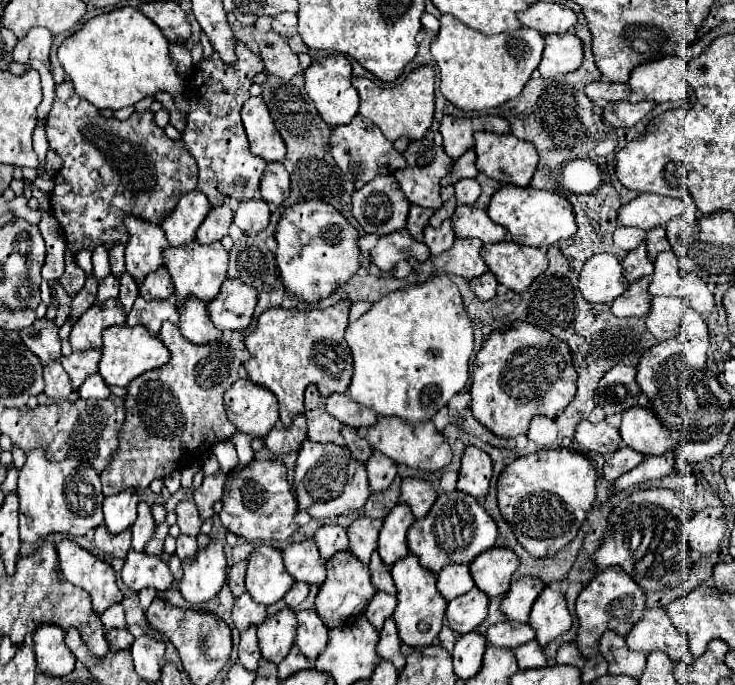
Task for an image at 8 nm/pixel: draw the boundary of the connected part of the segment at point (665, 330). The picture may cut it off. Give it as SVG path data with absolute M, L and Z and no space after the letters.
M656 296L652 298L652 308L646 316L646 328L658 340L674 338L678 334L682 314L684 314L684 302L680 298Z

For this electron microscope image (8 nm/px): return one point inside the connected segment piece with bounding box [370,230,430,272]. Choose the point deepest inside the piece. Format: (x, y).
(397, 246)

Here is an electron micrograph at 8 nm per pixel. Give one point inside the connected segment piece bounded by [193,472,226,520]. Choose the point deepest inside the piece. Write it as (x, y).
(211, 489)

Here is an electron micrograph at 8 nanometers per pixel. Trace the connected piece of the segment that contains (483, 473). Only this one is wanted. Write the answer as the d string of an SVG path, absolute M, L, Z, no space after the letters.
M468 446L462 456L462 466L458 474L458 490L468 492L476 498L486 496L490 478L492 478L490 456L476 446Z

